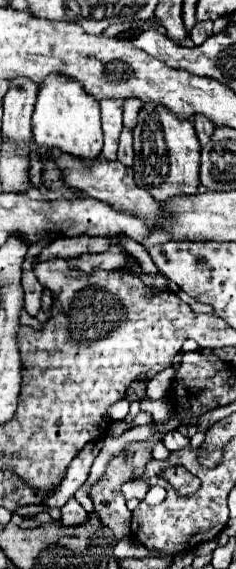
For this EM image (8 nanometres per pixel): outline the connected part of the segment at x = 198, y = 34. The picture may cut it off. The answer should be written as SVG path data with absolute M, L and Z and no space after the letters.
M197 21L195 27L191 29L189 37L193 39L195 45L201 45L205 39L209 39L213 35L213 21Z

